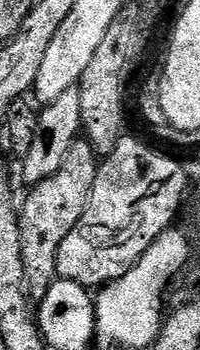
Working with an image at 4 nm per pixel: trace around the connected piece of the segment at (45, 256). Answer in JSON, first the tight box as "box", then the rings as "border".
{"box":[18,140,100,300],"border":[[[80,140],[65,156],[65,164],[52,178],[39,182],[30,189],[31,195],[27,203],[18,207],[19,227],[21,228],[21,260],[25,264],[25,280],[27,293],[38,300],[49,292],[51,283],[56,281],[57,252],[61,252],[61,244],[65,236],[73,232],[73,228],[85,216],[87,205],[93,192],[95,177],[99,174],[100,159],[97,157],[90,141]]]}

